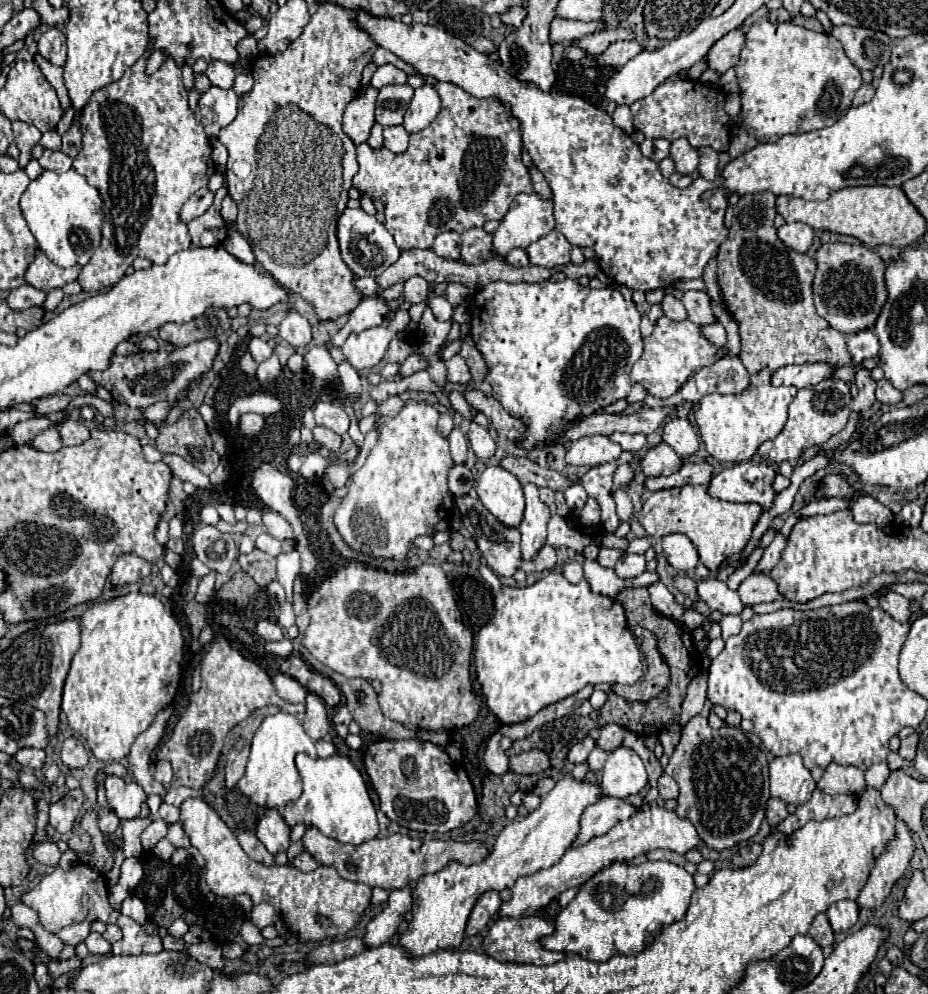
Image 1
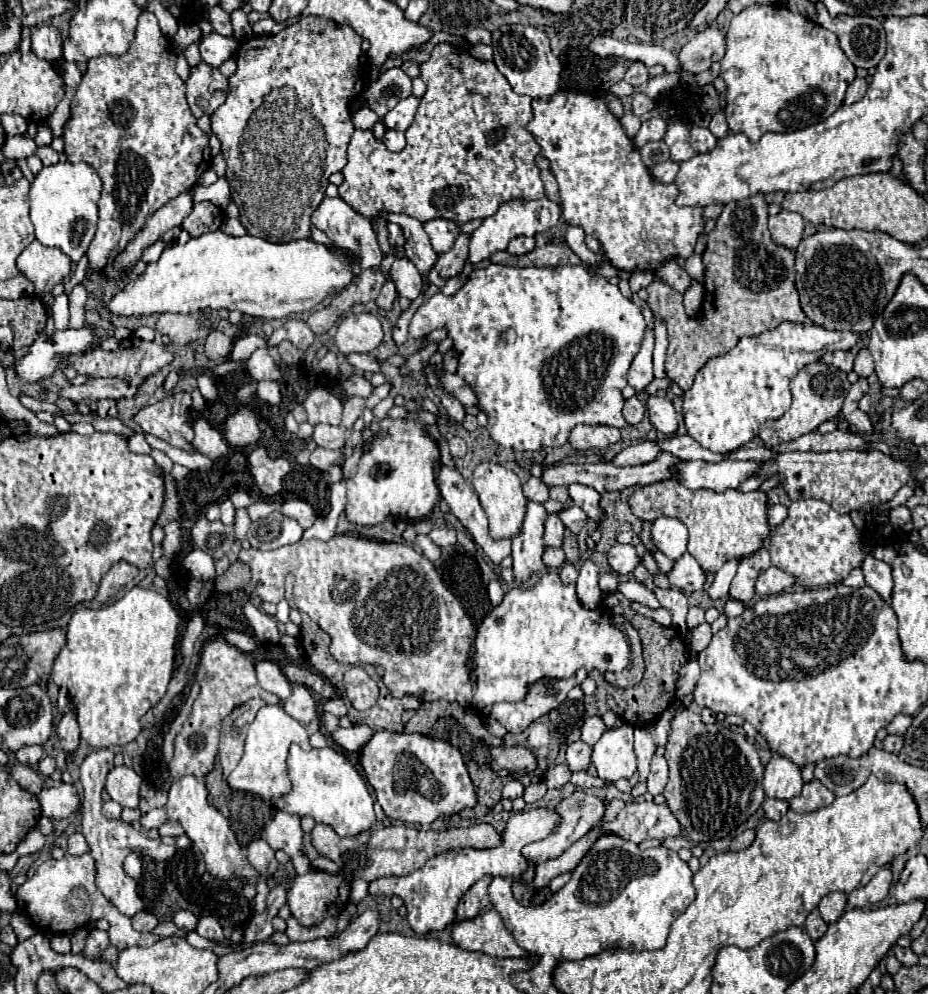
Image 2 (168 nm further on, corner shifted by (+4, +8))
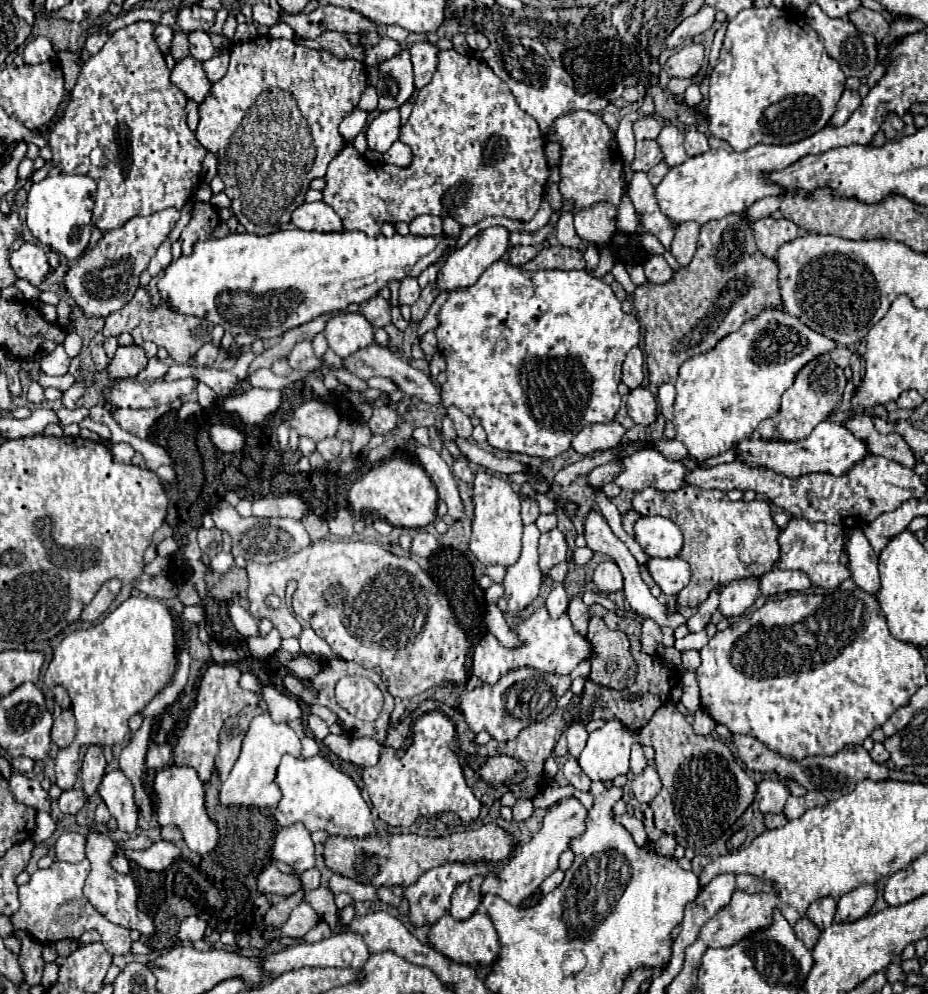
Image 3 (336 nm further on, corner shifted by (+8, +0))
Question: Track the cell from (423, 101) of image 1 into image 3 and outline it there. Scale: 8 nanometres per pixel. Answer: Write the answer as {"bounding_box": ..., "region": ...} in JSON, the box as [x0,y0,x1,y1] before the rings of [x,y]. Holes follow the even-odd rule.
{"bounding_box":[365,110,399,154],"region":[[[399,110],[381,112],[371,124],[367,124],[365,136],[369,150],[385,154],[399,138]]]}

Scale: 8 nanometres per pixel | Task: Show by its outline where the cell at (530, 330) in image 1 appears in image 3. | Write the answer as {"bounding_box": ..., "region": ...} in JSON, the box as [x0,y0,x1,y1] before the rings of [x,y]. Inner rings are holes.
{"bounding_box":[435,260,639,458],"region":[[[507,260],[493,262],[473,284],[465,290],[453,290],[447,296],[447,302],[443,304],[439,316],[439,326],[435,330],[437,334],[437,346],[439,352],[445,358],[447,364],[447,382],[441,386],[441,406],[457,406],[461,412],[469,416],[477,416],[481,420],[481,426],[487,432],[487,440],[493,448],[505,450],[505,452],[521,452],[529,456],[539,458],[555,458],[569,450],[571,438],[579,428],[593,424],[593,422],[611,422],[619,410],[621,396],[617,392],[617,384],[621,382],[621,364],[627,356],[627,352],[639,344],[639,322],[633,314],[625,314],[621,310],[621,302],[613,294],[611,286],[603,284],[599,278],[593,278],[585,270],[537,270],[537,272],[525,272],[523,268],[517,268],[509,264]]]}

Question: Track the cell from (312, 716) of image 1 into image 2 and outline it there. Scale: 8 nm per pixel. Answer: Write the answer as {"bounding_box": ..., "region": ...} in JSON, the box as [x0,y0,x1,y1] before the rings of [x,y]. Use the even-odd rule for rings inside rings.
{"bounding_box":[283,684,317,724],"region":[[[295,684],[293,686],[293,694],[289,700],[283,702],[283,710],[293,716],[295,720],[299,720],[301,724],[311,724],[313,720],[317,720],[317,704],[309,692],[309,688]]]}

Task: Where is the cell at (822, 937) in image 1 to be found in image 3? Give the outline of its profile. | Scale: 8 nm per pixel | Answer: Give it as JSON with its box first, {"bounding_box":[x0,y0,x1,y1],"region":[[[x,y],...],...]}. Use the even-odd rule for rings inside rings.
{"bounding_box":[793,918,821,950],"region":[[[801,918],[795,926],[793,926],[793,930],[795,930],[795,934],[797,934],[797,938],[811,950],[815,944],[817,944],[817,940],[819,940],[819,934],[821,934],[821,930],[809,920],[809,918]]]}

